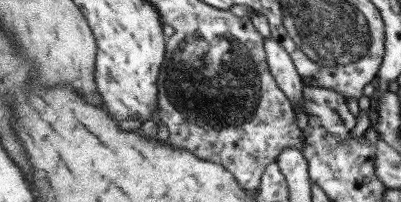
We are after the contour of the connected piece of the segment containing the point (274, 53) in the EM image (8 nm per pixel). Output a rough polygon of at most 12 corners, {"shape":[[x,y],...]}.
{"shape":[[272,37],[264,39],[266,62],[292,108],[303,84],[290,55]]}

